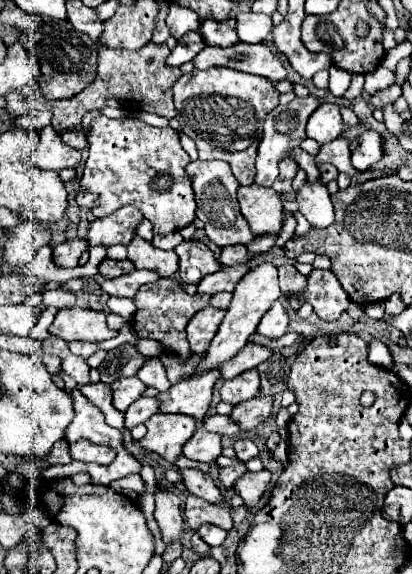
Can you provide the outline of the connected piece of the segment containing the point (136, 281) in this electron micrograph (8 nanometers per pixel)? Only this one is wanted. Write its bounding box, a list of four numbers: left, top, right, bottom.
[94,270,160,296]

